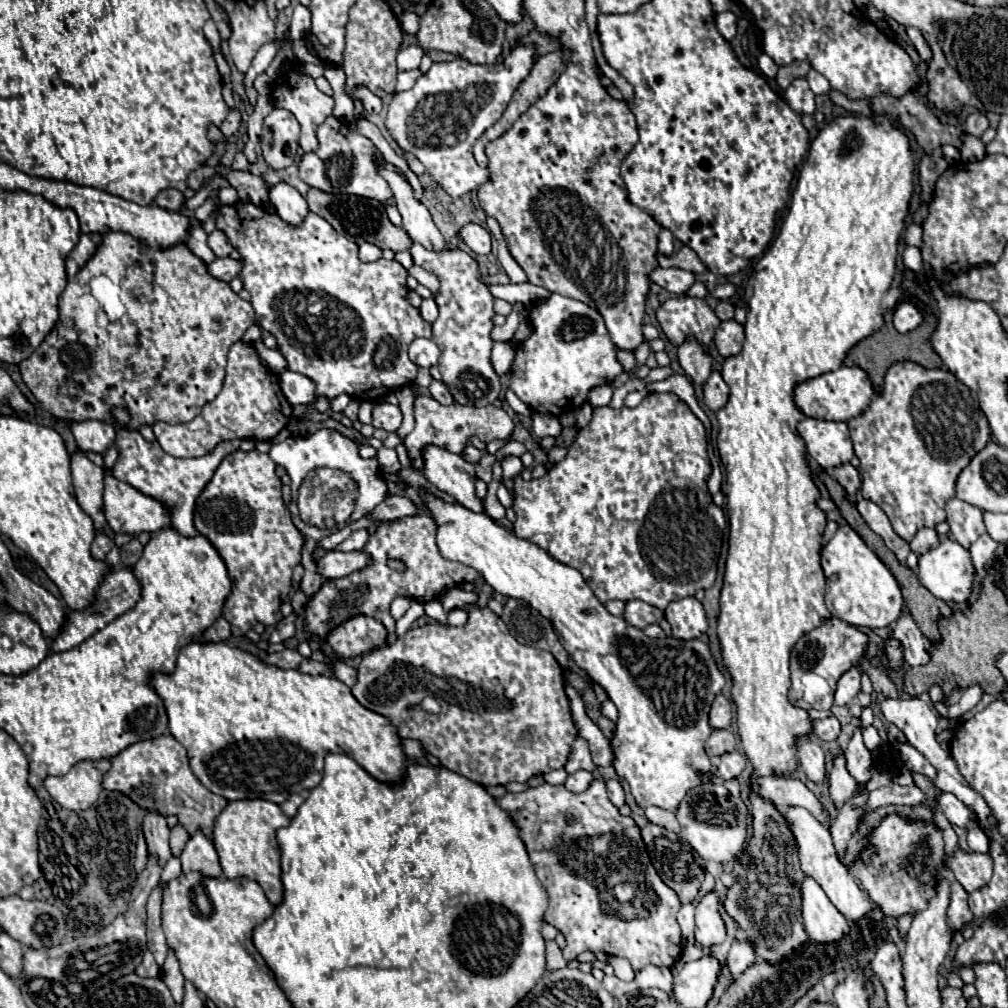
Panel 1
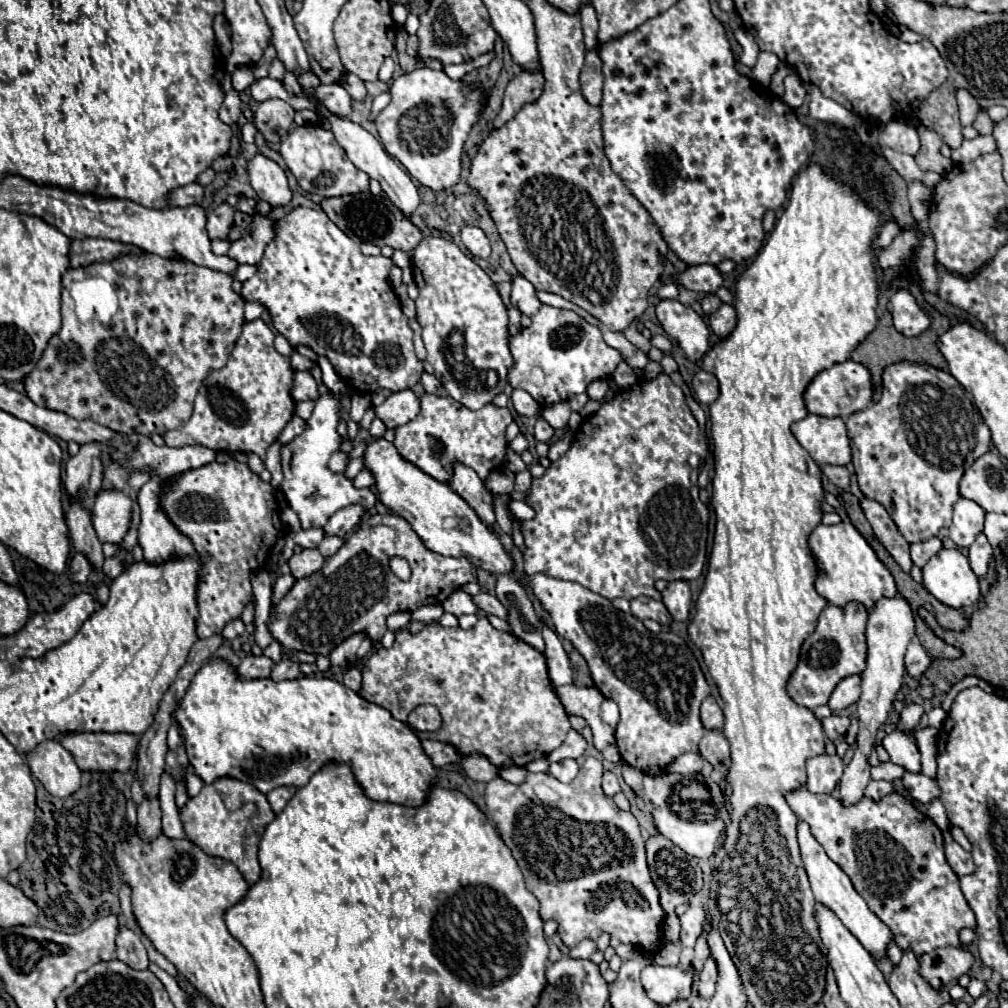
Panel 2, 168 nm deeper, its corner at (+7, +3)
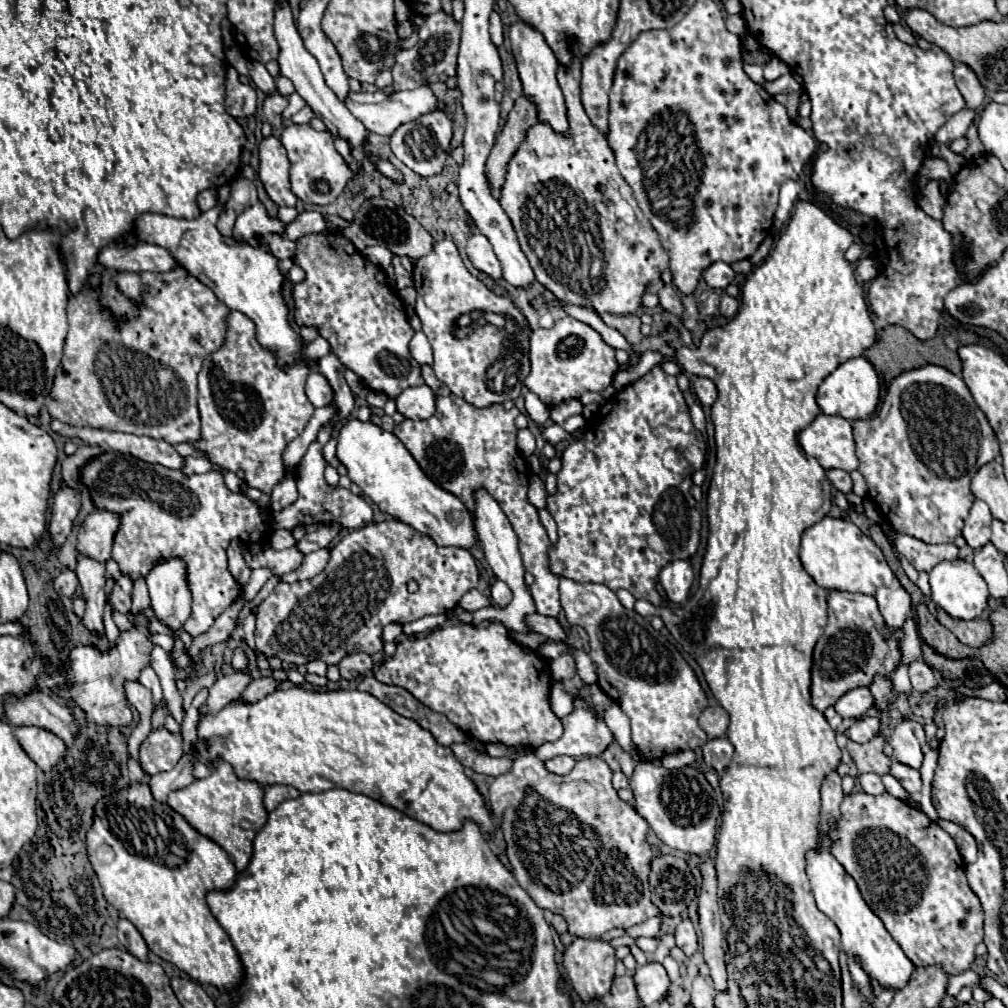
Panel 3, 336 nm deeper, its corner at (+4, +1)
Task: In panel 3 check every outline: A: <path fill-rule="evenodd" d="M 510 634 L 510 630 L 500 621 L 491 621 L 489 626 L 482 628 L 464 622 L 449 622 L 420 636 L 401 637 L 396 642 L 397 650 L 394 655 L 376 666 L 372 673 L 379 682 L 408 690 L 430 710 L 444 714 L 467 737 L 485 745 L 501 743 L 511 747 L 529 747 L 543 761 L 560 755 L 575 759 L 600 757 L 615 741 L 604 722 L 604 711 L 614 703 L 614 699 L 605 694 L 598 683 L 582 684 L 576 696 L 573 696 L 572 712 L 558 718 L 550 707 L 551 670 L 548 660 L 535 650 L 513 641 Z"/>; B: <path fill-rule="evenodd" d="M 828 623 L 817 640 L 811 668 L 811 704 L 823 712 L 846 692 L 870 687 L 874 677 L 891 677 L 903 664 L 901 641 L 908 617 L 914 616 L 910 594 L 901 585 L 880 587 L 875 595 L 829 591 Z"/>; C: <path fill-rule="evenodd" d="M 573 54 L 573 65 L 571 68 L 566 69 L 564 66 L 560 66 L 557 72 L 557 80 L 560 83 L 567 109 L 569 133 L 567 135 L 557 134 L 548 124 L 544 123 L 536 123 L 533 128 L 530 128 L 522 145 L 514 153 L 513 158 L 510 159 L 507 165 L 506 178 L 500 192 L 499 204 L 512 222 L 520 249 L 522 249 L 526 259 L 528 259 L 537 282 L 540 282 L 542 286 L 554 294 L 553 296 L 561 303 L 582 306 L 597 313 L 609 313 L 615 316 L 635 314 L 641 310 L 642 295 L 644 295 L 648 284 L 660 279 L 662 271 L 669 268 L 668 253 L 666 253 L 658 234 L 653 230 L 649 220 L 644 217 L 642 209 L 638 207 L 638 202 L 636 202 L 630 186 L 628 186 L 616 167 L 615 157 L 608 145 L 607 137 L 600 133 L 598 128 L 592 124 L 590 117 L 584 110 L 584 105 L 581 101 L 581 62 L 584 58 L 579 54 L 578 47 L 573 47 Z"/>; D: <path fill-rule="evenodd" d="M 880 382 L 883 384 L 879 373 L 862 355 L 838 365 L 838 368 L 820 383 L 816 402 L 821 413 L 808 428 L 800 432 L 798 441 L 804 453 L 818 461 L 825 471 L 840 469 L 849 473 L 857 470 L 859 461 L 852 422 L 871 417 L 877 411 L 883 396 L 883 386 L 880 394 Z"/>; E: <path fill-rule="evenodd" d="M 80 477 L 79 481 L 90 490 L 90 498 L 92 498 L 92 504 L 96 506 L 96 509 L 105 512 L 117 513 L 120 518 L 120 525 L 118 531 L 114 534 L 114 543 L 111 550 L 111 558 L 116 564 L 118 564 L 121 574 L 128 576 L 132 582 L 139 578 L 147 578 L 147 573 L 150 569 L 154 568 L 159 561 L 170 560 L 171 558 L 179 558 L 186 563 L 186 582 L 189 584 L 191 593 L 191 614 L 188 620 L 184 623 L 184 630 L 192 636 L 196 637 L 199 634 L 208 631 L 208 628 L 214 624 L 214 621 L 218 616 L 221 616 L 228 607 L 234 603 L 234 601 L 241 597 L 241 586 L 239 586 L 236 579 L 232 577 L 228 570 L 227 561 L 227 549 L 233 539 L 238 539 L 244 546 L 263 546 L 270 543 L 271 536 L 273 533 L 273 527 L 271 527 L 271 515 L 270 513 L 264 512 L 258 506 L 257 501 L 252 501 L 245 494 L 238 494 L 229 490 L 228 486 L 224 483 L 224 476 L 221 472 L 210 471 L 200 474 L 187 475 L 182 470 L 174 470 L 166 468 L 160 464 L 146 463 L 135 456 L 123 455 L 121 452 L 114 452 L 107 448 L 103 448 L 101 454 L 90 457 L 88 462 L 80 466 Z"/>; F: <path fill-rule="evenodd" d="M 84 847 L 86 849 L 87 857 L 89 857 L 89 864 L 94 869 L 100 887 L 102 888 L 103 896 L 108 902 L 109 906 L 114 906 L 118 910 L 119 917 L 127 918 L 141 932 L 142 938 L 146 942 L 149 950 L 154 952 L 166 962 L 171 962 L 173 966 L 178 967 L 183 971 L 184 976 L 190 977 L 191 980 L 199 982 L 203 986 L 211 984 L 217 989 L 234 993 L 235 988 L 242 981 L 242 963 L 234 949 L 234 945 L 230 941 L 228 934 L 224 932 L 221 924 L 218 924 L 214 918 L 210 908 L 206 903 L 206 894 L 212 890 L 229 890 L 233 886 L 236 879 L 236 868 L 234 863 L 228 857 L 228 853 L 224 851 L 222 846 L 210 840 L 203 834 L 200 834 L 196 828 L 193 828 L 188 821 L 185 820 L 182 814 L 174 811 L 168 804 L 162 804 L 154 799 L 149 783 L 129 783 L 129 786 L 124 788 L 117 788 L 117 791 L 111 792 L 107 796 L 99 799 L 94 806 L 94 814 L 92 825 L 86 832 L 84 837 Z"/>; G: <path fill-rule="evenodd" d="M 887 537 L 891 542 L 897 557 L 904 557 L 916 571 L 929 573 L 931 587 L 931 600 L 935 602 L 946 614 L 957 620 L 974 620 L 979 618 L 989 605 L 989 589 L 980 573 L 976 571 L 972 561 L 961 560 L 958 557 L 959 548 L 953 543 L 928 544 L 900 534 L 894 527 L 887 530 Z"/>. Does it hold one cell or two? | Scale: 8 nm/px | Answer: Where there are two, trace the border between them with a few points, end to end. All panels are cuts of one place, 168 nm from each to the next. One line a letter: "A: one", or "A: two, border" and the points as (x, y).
A: two, border (560, 718), (561, 734), (554, 741), (541, 743), (534, 750)
B: two, border (875, 595), (874, 597), (883, 620), (894, 632), (894, 635), (901, 640)
C: one
D: two, border (821, 413), (841, 415), (851, 422)
E: one
F: one
G: two, border (958, 558), (941, 561), (929, 573)

